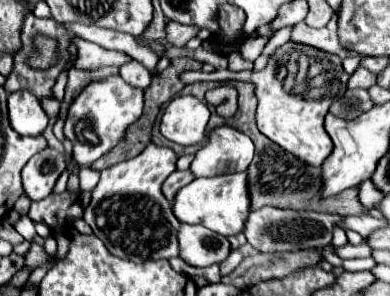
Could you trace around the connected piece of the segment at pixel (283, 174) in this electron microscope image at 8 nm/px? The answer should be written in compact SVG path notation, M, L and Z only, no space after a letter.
M233 82L233 86L239 92L239 110L233 118L221 118L221 116L211 116L207 130L213 130L215 126L227 124L233 126L241 132L245 132L253 144L255 144L255 158L247 168L249 174L249 192L251 192L251 208L259 210L263 206L275 206L283 210L315 210L315 212L327 212L327 214L363 214L363 206L359 204L357 198L357 188L345 190L337 196L331 198L319 198L319 168L309 166L301 160L297 160L293 154L285 152L281 146L275 146L267 136L263 136L257 126L255 126L255 108L257 108L257 98L253 94L253 82Z

